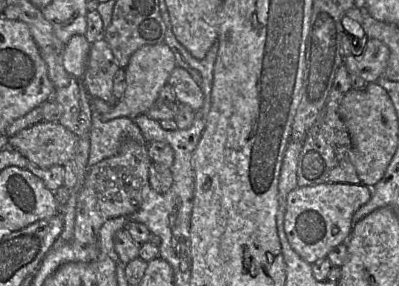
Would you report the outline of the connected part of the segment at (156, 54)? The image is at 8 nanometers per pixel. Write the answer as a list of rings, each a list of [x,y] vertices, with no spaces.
[[[164,42],[152,46],[144,46],[131,56],[125,68],[126,89],[124,95],[119,99],[108,113],[100,115],[103,122],[118,117],[134,118],[145,114],[158,100],[160,90],[168,83],[171,72],[175,68],[176,61],[170,47]]]

